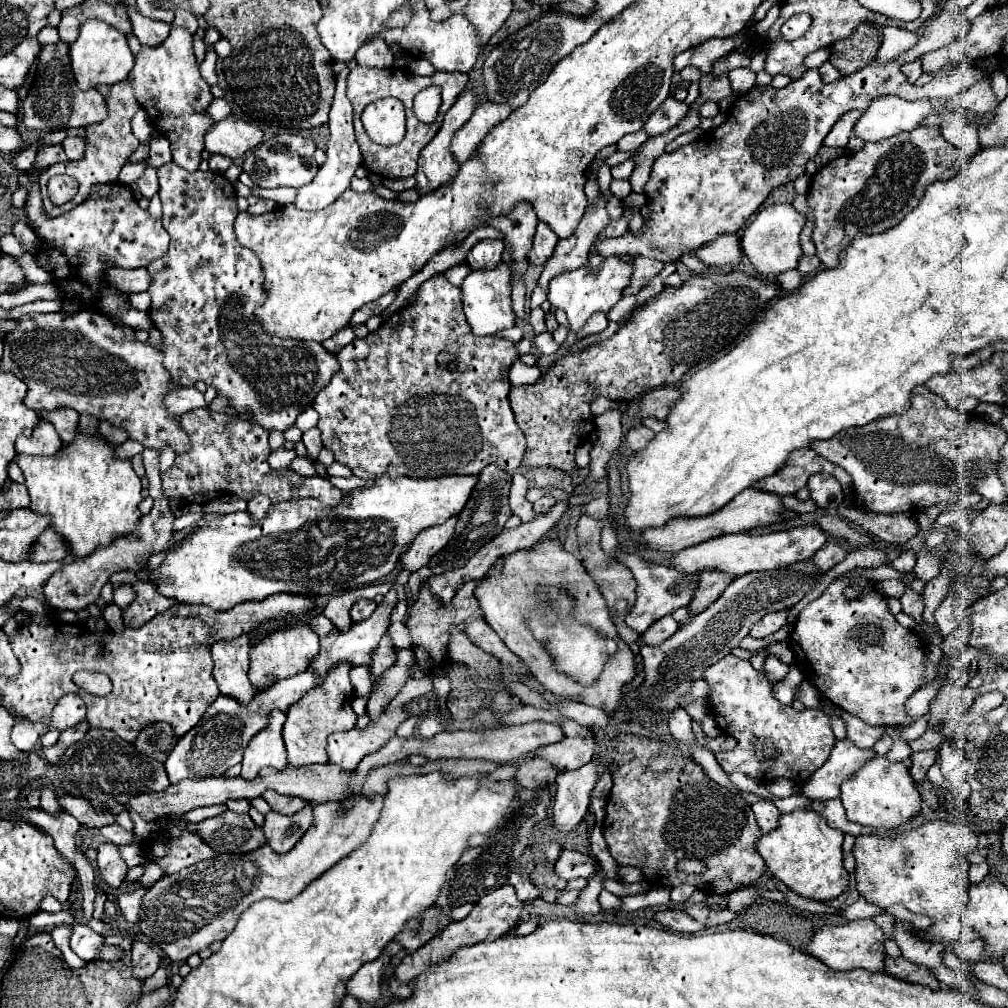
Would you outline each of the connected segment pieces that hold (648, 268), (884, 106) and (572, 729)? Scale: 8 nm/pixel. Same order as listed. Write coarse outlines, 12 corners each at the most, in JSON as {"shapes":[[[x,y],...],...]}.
{"shapes":[[[635,257],[625,293],[637,293],[659,273],[661,261]],[[875,99],[853,133],[865,141],[917,129],[929,99]],[[563,721],[563,733],[567,737],[589,735],[579,723]]]}

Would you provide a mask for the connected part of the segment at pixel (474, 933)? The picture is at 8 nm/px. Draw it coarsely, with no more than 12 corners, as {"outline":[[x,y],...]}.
{"outline":[[511,885],[485,895],[419,951],[389,981],[399,999],[409,983],[465,945],[493,941],[517,925],[527,903]]}

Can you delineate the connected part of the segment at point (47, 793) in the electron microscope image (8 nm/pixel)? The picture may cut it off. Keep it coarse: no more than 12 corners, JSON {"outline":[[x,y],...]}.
{"outline":[[49,785],[41,787],[41,805],[47,813],[59,813],[61,807],[55,791]]}

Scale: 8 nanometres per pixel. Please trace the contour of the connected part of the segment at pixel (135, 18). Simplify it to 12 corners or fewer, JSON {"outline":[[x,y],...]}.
{"outline":[[127,5],[133,33],[143,45],[161,43],[171,23],[145,17],[137,5]]}

